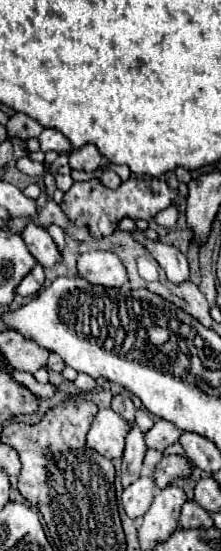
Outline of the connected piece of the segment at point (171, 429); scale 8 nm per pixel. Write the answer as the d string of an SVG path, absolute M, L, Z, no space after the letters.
M159 419L159 421L153 425L153 429L145 435L145 443L147 443L147 447L151 447L151 449L163 451L165 447L169 447L169 445L173 445L173 443L179 441L179 433L181 433L181 431L179 431L173 423L169 423L169 421L165 421L165 419Z

